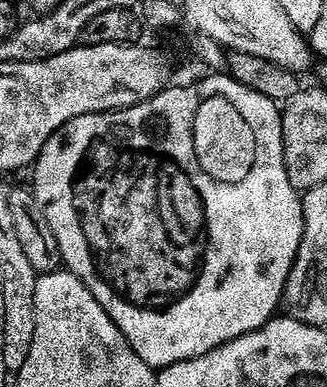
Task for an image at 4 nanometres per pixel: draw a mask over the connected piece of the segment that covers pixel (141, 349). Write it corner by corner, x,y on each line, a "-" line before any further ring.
183,85
168,86
166,89
154,95
153,98
147,99
143,103
136,104
135,107
120,107
118,111
104,111
102,115
82,115
77,117
77,121
74,126
68,127
65,134
59,135
58,139
54,139
51,145
47,147
46,154
43,155
42,164
34,165
33,173
35,173
35,199
43,206
43,215
47,218
46,230
49,232
50,238
59,246
59,255
64,259
66,270
71,272
87,287
87,290
92,295
96,304
103,306
103,311
109,318
115,322
115,327
121,334
127,338
127,343
130,350
133,352
136,360
140,364
143,363
147,367
155,367
154,369
162,369
164,367
172,367
175,363
181,361
189,361
190,359
196,359
201,357
205,353
209,353
213,349
217,349
223,343
232,343
235,339
240,339
242,335
248,335
254,331
259,331
266,323
271,322
276,318
278,308
280,309
283,302
283,290
287,287
287,282
283,280
283,274
289,275
294,267
296,253
299,251
299,244
295,239
279,239
279,241
285,241
285,243
273,243
273,239
265,245
259,245
253,247
253,251
247,251
247,247
235,247
235,243
223,243
223,239
211,239
211,235
207,235
207,223
211,223
215,220
215,215
211,215
211,211
207,211
207,207
203,207
203,203
199,203
199,199
195,199
195,118
197,118
197,109
199,108
199,95
196,91
186,91

